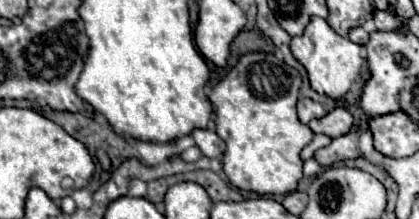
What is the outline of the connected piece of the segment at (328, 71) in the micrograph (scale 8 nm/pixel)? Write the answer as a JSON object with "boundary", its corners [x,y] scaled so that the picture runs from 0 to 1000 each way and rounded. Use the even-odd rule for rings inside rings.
{"boundary":[[[745,82],[745,100],[730,119],[726,155],[716,174],[697,174],[692,228],[735,320],[745,402],[759,429],[778,429],[797,457],[821,447],[821,429],[835,411],[835,393],[864,347],[864,301],[874,283],[869,256],[859,256],[864,210],[845,201],[835,174],[802,155],[773,82]]]}

